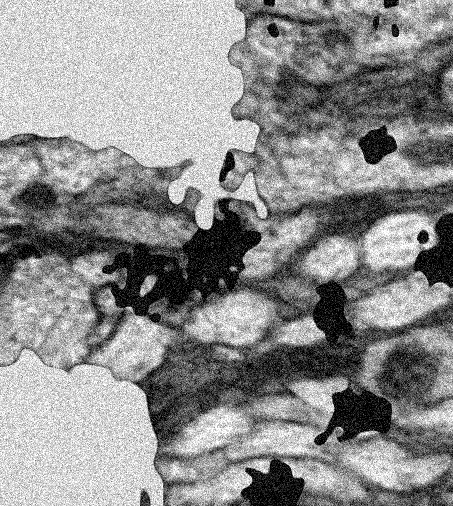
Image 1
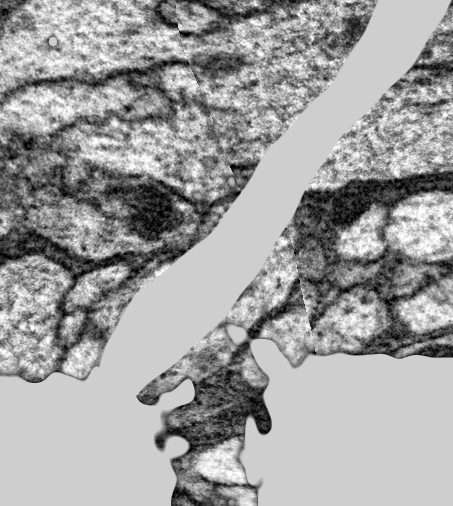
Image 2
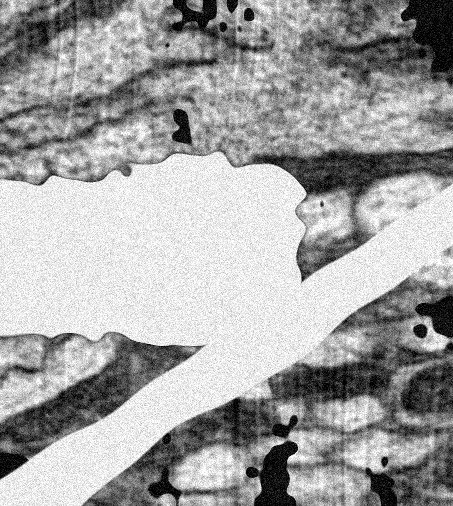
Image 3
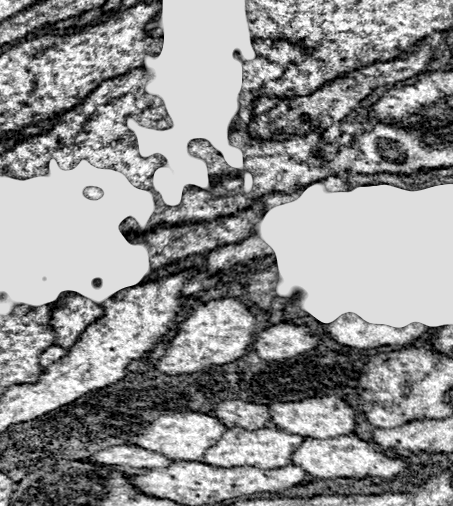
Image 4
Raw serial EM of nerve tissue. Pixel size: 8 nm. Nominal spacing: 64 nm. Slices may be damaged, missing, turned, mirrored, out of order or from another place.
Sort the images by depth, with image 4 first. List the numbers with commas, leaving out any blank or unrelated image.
4, 1, 3, 2

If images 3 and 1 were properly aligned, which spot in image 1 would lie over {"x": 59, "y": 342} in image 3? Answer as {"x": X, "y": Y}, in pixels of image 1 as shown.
{"x": 103, "y": 343}

